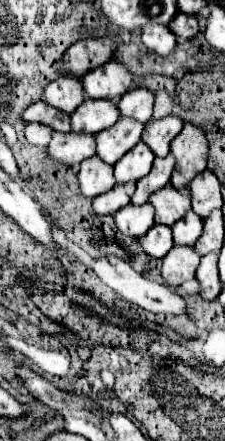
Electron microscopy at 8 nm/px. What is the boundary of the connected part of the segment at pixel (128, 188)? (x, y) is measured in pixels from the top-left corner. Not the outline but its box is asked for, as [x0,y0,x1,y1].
[94,182,136,216]

